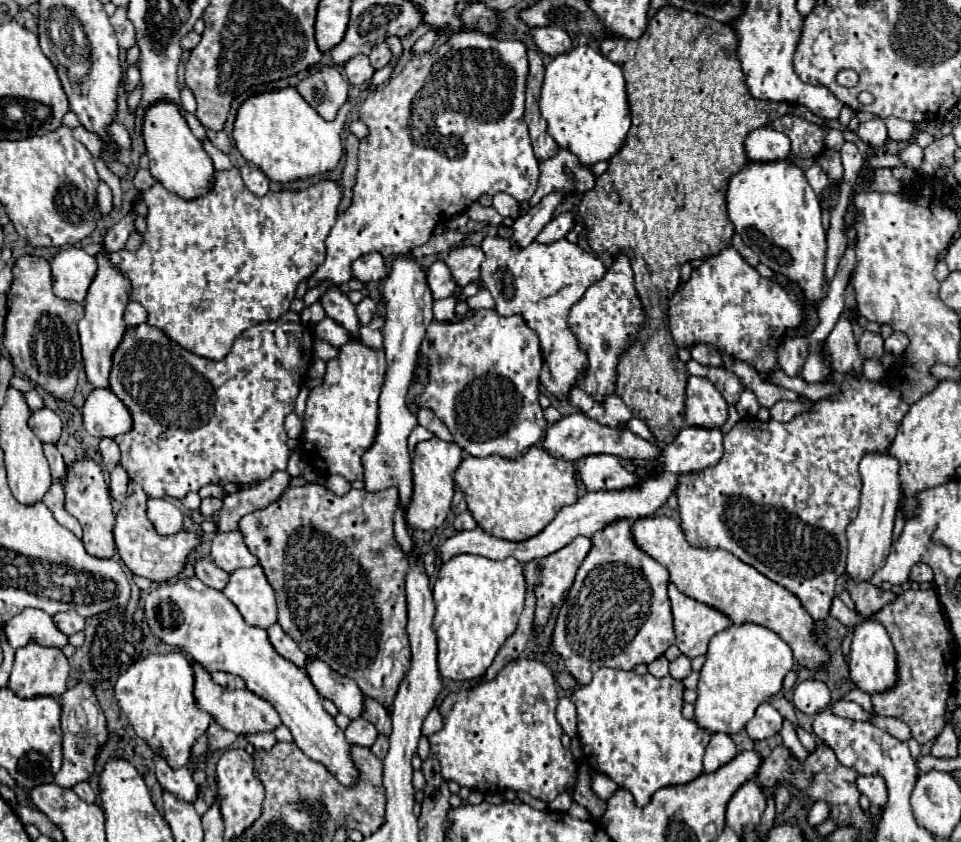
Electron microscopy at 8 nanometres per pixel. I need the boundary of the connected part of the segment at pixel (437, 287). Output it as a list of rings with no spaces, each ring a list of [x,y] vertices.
[[[435,261],[427,269],[427,283],[429,283],[429,289],[433,293],[433,299],[443,299],[443,297],[453,295],[455,287],[457,287],[453,277],[451,277],[449,267],[443,261]]]

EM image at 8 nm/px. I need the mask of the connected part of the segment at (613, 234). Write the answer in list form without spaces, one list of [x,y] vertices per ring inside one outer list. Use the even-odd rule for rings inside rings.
[[[663,7],[657,11],[657,15],[649,21],[647,31],[639,37],[639,39],[603,39],[599,41],[601,53],[611,59],[613,63],[617,63],[623,69],[625,81],[627,81],[627,95],[629,95],[629,105],[631,105],[631,115],[633,115],[633,123],[629,129],[629,137],[623,145],[623,149],[609,159],[609,167],[603,175],[599,175],[595,179],[595,187],[591,191],[587,191],[581,199],[579,205],[579,215],[583,215],[583,221],[587,225],[587,233],[589,233],[589,245],[595,253],[609,253],[611,257],[615,257],[617,253],[627,253],[627,257],[631,259],[631,267],[635,273],[635,287],[637,293],[643,301],[645,307],[645,315],[647,315],[647,327],[639,333],[637,343],[621,357],[619,361],[619,377],[617,377],[617,395],[623,399],[625,405],[629,405],[629,409],[633,409],[631,413],[639,419],[643,419],[647,423],[647,427],[651,429],[653,437],[659,441],[659,445],[671,445],[675,441],[675,435],[679,435],[679,431],[683,429],[683,421],[685,421],[685,387],[687,387],[687,371],[685,371],[685,363],[679,361],[677,357],[677,347],[675,341],[669,333],[667,327],[667,309],[669,309],[669,299],[671,295],[677,291],[679,287],[679,269],[685,261],[691,259],[705,259],[711,255],[717,255],[723,247],[727,247],[731,243],[731,237],[735,233],[729,217],[727,217],[727,209],[725,209],[725,193],[727,193],[727,179],[731,175],[735,175],[735,171],[739,171],[739,167],[743,167],[743,163],[747,163],[747,155],[745,155],[745,137],[759,127],[765,127],[771,123],[771,117],[777,117],[777,103],[775,101],[763,101],[763,99],[755,99],[751,97],[751,93],[747,91],[745,85],[745,75],[741,71],[741,63],[737,59],[737,45],[739,45],[739,37],[735,33],[735,29],[727,23],[719,23],[719,21],[711,21],[711,25],[701,25],[699,21],[683,21],[681,19],[681,11],[675,7]]]

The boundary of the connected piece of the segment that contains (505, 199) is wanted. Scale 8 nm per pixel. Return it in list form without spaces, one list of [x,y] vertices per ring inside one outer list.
[[[499,193],[493,197],[493,207],[503,215],[503,217],[517,217],[517,211],[519,211],[519,203],[509,197],[507,193]]]

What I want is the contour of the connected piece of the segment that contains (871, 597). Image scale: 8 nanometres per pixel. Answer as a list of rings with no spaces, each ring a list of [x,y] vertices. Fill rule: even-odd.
[[[847,581],[847,591],[861,615],[873,615],[879,609],[883,609],[887,603],[895,601],[897,595],[893,591],[883,591],[881,587],[875,587],[873,583],[853,583]]]

